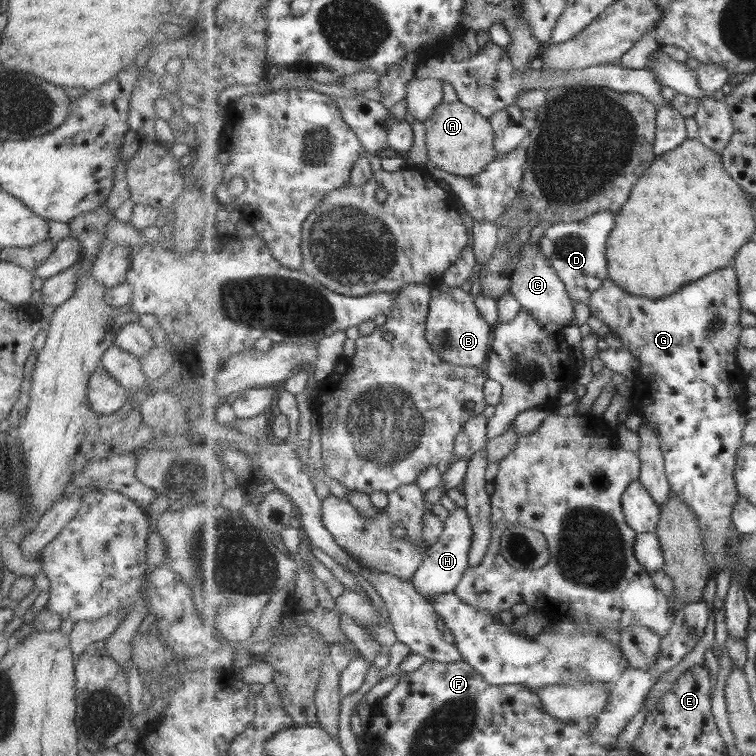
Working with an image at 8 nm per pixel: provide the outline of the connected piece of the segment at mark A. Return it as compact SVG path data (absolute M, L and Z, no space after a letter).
M443 102L424 122L427 155L438 168L461 177L477 176L498 156L492 121L463 102Z

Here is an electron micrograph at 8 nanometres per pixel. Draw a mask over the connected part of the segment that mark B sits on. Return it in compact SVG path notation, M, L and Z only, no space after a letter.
M446 282L433 284L426 339L445 361L459 366L485 366L488 360L493 326L484 319L476 305L476 297Z

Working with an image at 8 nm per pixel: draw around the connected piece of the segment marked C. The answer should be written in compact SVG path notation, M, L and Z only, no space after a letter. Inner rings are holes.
M525 244L521 250L521 259L511 274L511 290L522 304L522 310L527 311L541 326L556 324L560 329L571 325L575 316L575 308L568 288L561 277L553 270L552 264L545 258L540 244Z

